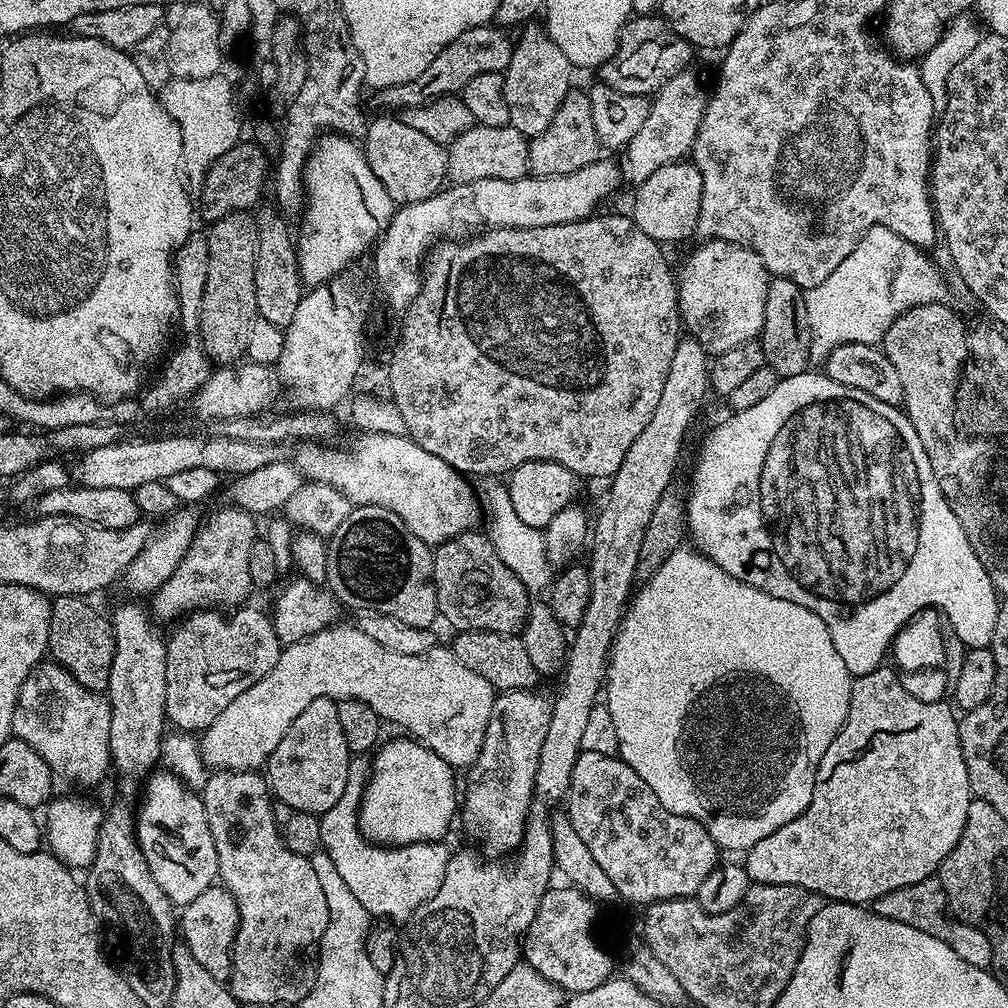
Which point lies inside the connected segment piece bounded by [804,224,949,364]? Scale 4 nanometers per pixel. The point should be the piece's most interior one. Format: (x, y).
(885, 275)

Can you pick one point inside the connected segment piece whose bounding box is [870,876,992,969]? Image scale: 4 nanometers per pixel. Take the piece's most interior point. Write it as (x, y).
(925, 906)

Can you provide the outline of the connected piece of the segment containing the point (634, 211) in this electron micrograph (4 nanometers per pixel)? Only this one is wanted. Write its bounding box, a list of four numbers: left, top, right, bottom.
[630,164,702,246]

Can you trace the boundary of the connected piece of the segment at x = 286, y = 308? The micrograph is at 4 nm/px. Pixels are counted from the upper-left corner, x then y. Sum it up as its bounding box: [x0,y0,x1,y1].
[255,205,304,328]

